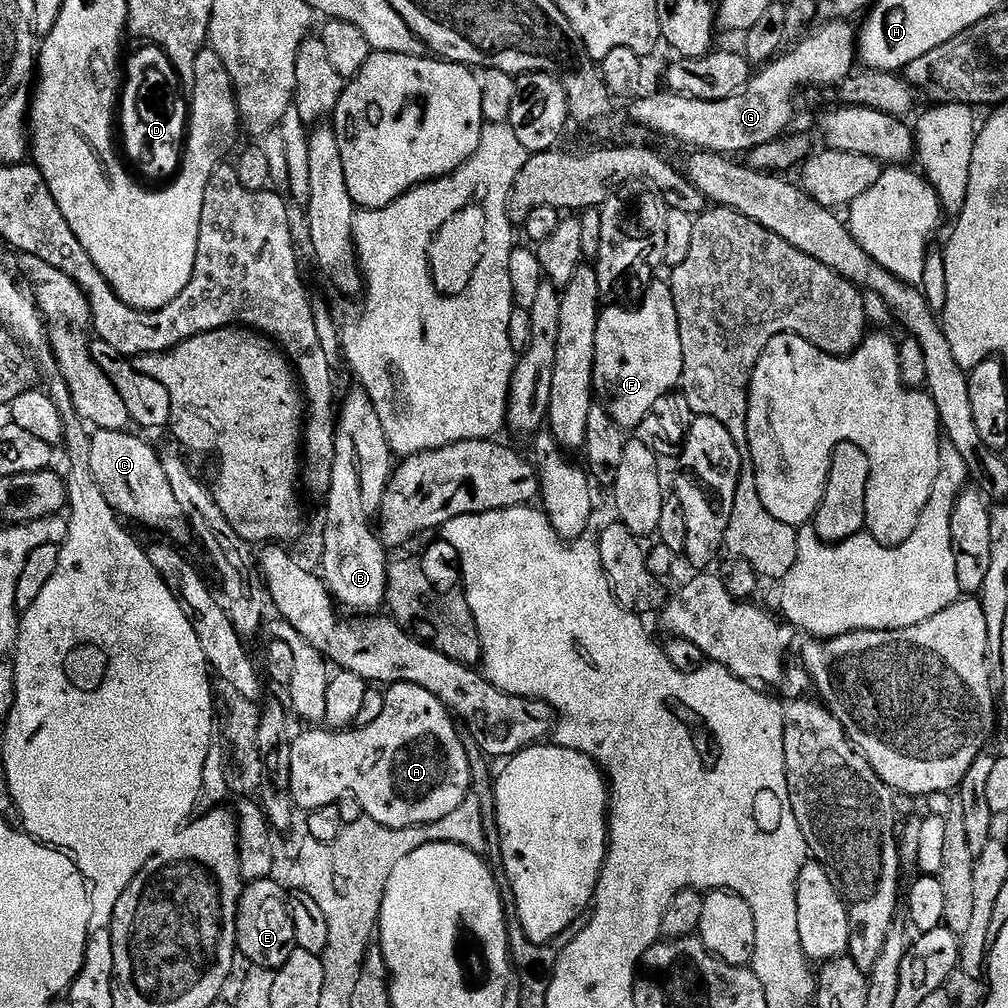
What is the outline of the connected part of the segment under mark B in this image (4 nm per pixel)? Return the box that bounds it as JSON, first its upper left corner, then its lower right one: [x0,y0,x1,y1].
[322,386,394,614]

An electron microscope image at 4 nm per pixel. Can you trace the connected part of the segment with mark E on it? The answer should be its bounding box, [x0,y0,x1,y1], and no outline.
[236,879,296,968]

